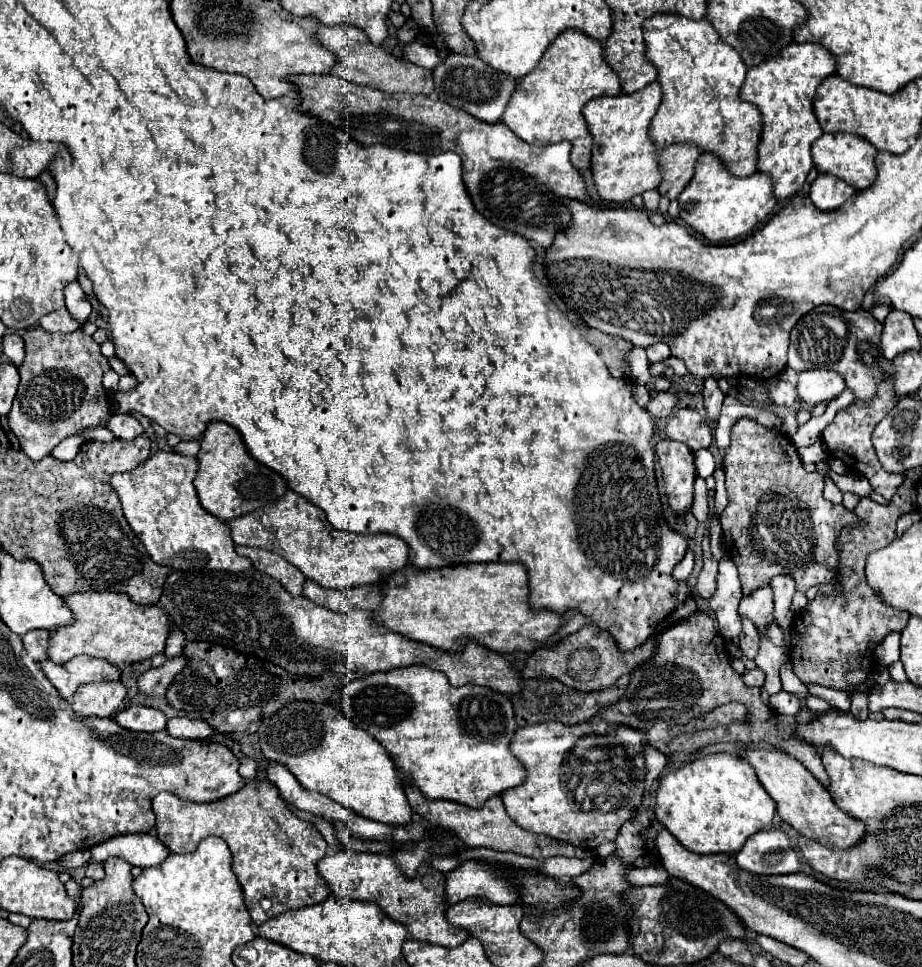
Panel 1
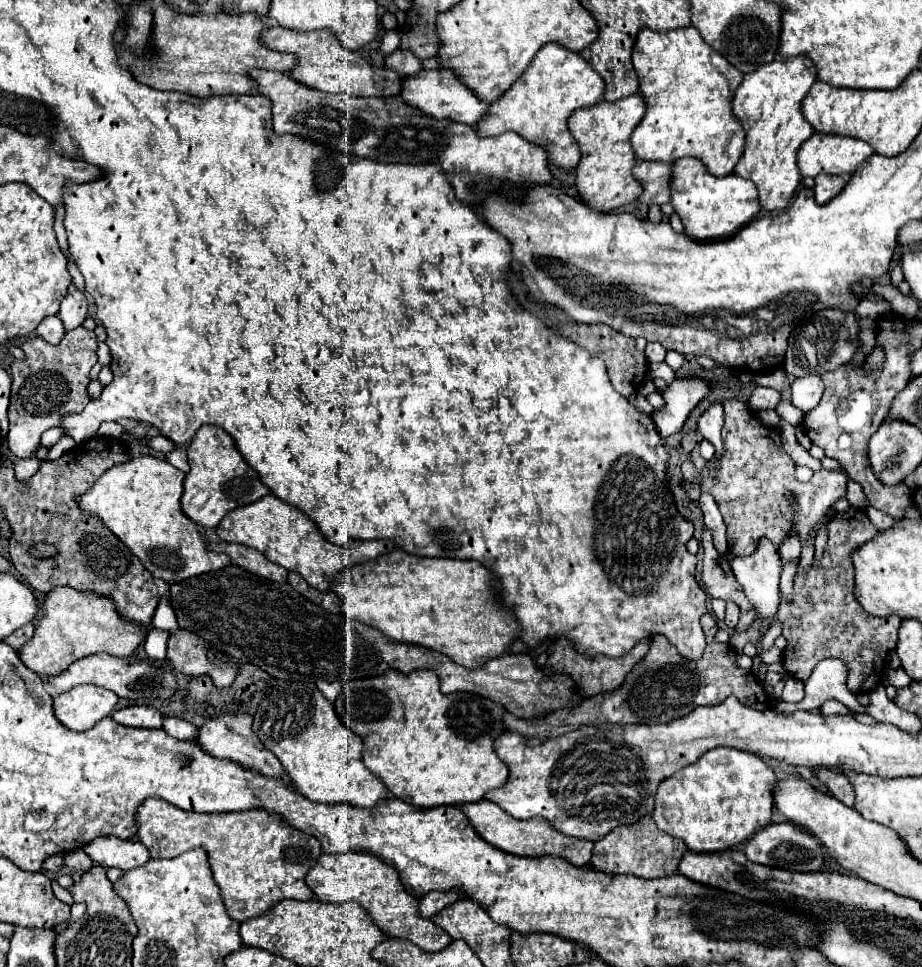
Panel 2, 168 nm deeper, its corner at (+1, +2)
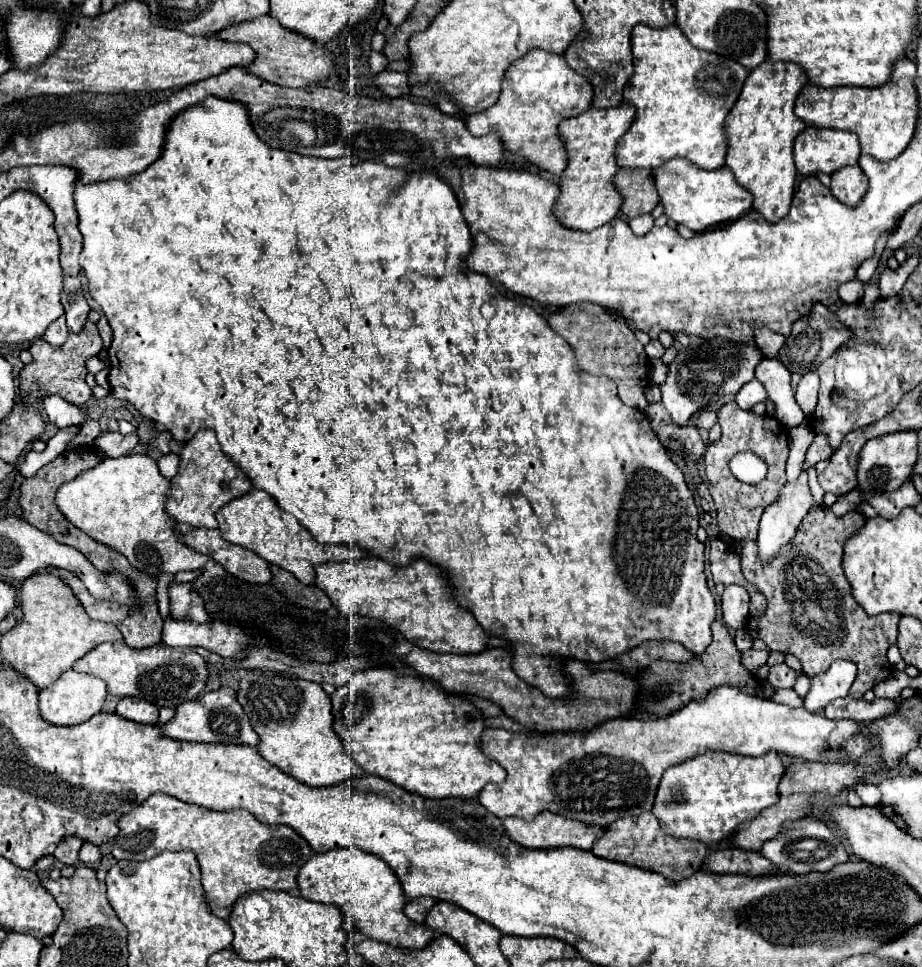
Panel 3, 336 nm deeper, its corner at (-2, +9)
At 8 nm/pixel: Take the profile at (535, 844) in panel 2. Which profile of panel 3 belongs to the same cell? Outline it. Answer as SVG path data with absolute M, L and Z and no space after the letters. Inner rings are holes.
M540 812L534 820L526 822L520 818L506 818L504 828L510 838L524 848L560 848L572 846L580 850L592 850L604 830L596 824L582 824L552 812Z

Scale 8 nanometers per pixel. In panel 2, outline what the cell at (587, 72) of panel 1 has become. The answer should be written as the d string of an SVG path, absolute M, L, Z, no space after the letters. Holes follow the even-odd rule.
M547 43L537 51L521 79L517 79L501 99L489 107L487 117L477 123L477 131L485 137L513 131L529 143L549 149L553 165L573 169L581 159L581 151L567 129L567 119L575 109L603 101L603 95L605 81L577 51L569 51L559 43Z

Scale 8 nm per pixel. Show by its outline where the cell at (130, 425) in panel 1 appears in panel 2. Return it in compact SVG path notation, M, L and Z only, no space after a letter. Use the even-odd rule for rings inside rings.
M101 423L99 431L97 431L97 435L101 435L101 437L115 437L115 439L119 439L123 433L125 433L125 429L119 423Z

